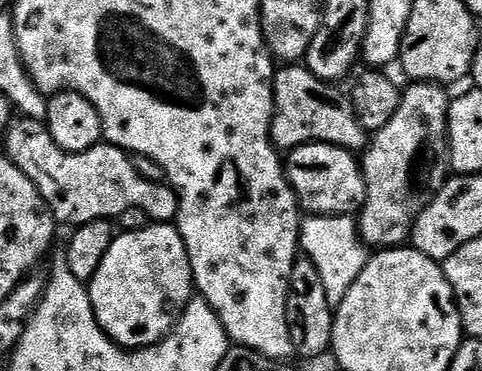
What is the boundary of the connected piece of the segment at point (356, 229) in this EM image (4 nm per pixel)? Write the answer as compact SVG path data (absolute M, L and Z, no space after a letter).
M305 215L300 225L299 251L318 266L318 274L322 274L326 286L326 298L333 310L340 305L342 298L346 298L346 290L354 286L358 274L362 274L370 259L370 249L360 236L360 225L351 215Z

